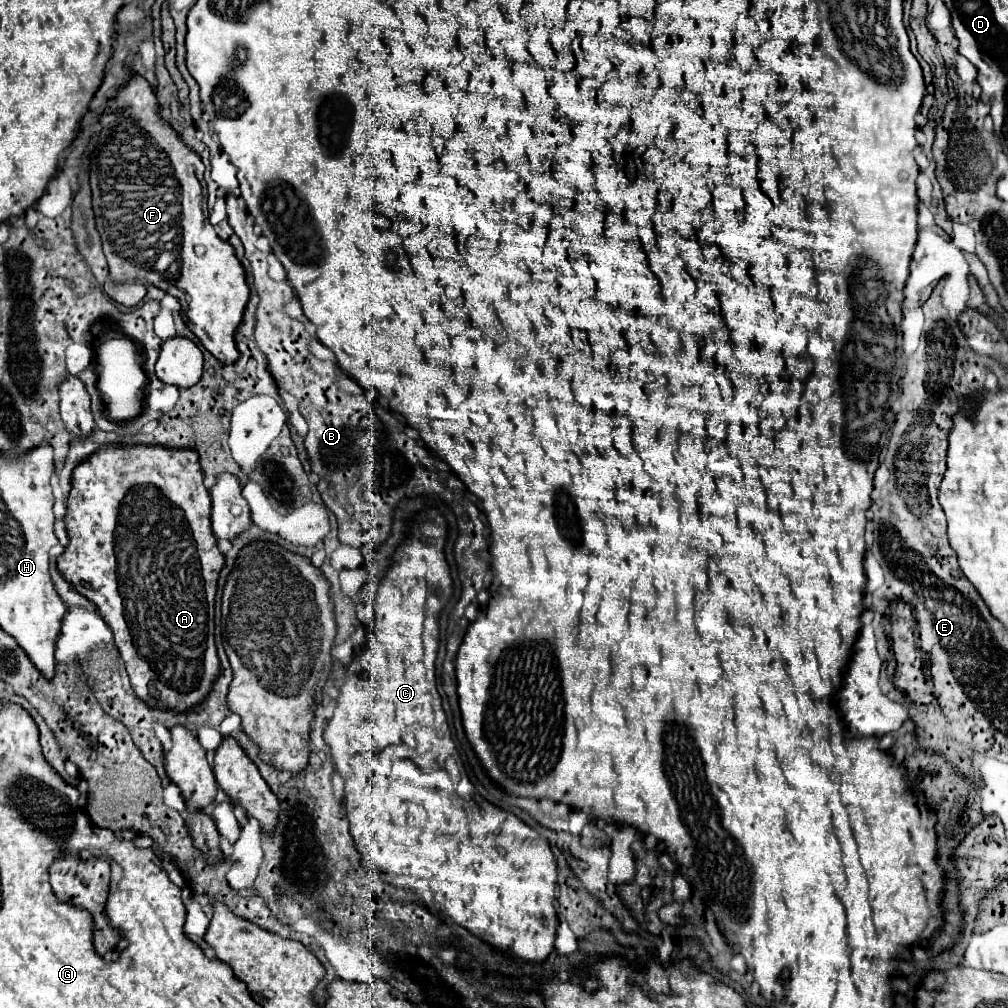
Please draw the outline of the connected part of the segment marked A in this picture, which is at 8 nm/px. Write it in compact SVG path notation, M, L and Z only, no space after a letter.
M144 445L100 449L98 453L94 453L90 459L86 459L74 469L72 491L68 497L68 511L66 511L66 531L68 531L70 543L66 551L58 557L60 575L70 585L74 585L74 589L80 595L84 595L88 601L92 601L98 607L100 617L112 629L116 647L126 663L126 671L136 697L154 709L166 709L176 713L184 713L200 705L206 699L206 695L212 691L212 685L220 675L220 659L214 643L214 603L216 603L218 575L224 567L224 557L218 551L218 539L216 535L212 535L212 529L210 529L210 495L202 479L204 477L200 471L198 455L192 449L168 451L164 447L144 447Z

